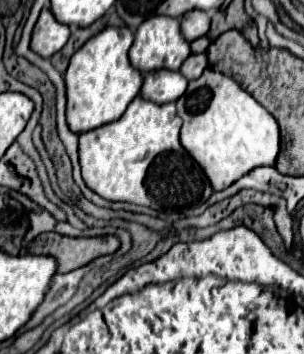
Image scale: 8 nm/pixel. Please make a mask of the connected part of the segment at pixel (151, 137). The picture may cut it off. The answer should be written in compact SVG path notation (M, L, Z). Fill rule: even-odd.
M140 96L134 98L134 102L130 102L122 118L118 118L116 122L110 122L108 126L100 126L96 130L84 132L78 138L78 158L80 158L82 178L86 186L98 192L104 200L140 204L166 214L170 212L182 214L188 208L204 204L212 194L212 186L206 180L202 168L182 148L178 138L180 126L182 126L182 120L176 116L174 104L154 104Z

